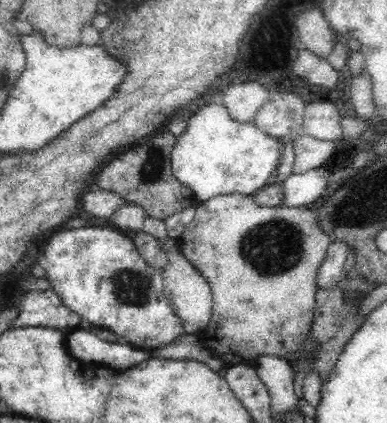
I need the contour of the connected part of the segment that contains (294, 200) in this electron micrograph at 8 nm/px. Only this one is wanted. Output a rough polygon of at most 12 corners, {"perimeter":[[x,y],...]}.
{"perimeter":[[321,165],[282,182],[282,205],[304,206],[318,200],[330,184]]}

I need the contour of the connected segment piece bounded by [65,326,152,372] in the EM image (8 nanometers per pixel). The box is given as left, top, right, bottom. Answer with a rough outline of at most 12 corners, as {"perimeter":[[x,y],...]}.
{"perimeter":[[83,326],[67,332],[65,347],[84,364],[120,372],[150,351],[100,339]]}

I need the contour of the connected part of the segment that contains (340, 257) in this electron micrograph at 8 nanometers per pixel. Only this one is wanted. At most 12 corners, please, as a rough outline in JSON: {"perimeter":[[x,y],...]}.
{"perimeter":[[330,244],[318,267],[315,287],[332,290],[344,276],[348,250]]}

